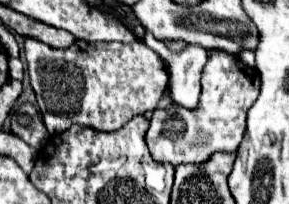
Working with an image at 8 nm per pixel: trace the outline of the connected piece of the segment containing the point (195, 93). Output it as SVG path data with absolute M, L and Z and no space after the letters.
M154 36L144 38L144 42L162 56L162 60L166 62L170 80L168 80L168 88L170 88L170 96L176 104L186 106L186 108L194 108L194 104L198 104L200 98L200 74L202 68L206 64L206 48L202 46L186 46L182 52L172 52L168 50L162 42L154 40Z

